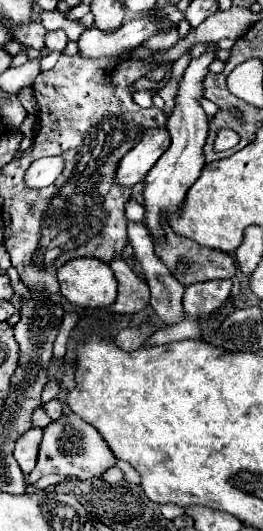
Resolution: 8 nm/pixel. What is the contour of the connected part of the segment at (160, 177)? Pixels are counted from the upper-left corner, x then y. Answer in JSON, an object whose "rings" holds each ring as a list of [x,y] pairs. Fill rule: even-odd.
{"rings":[[[208,45],[208,49],[198,57],[198,59],[192,59],[186,67],[186,71],[182,73],[182,79],[178,81],[178,93],[174,97],[174,111],[170,113],[168,117],[168,123],[166,123],[166,129],[172,137],[172,145],[168,147],[168,151],[156,161],[156,165],[150,169],[150,173],[146,175],[144,179],[144,199],[146,199],[146,225],[148,229],[152,231],[152,235],[158,237],[158,233],[162,233],[162,215],[168,215],[168,213],[174,213],[180,209],[184,197],[186,197],[186,191],[190,189],[190,185],[200,177],[200,171],[204,167],[204,153],[202,153],[202,147],[204,147],[204,141],[208,137],[208,117],[204,113],[204,109],[200,107],[200,99],[204,95],[204,77],[208,73],[208,65],[216,59],[216,51],[218,47],[214,45]]]}

